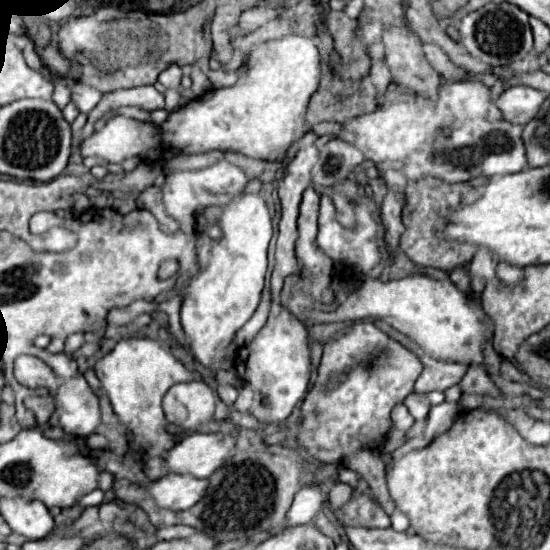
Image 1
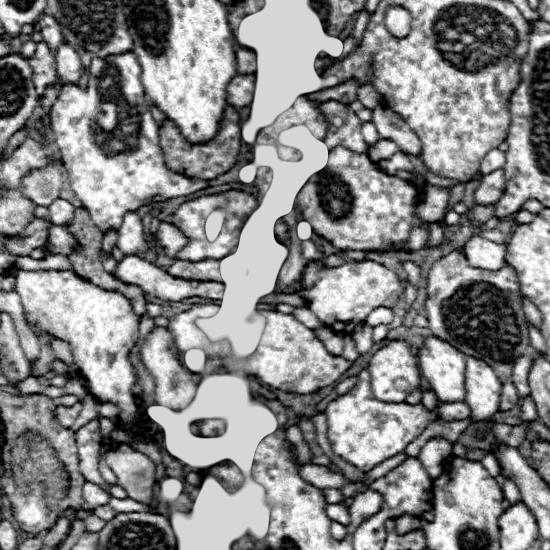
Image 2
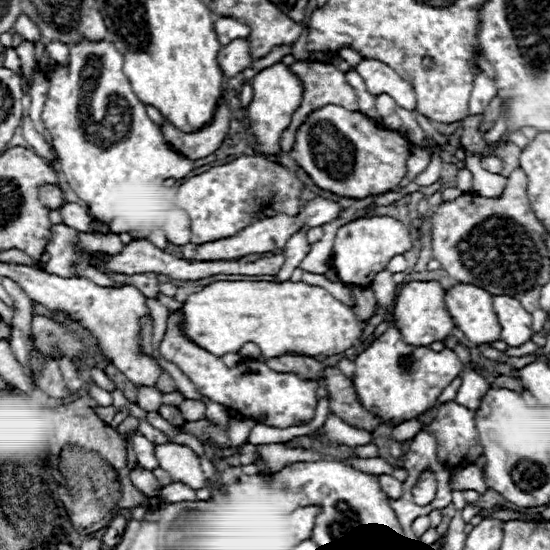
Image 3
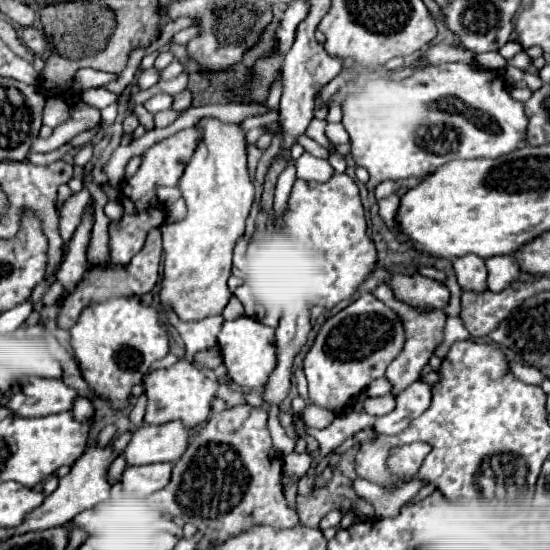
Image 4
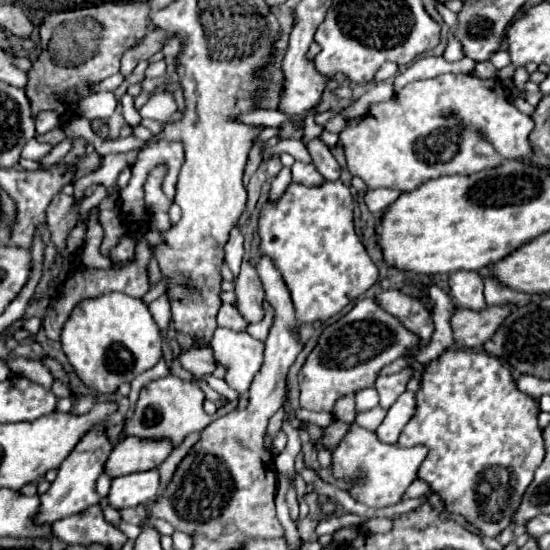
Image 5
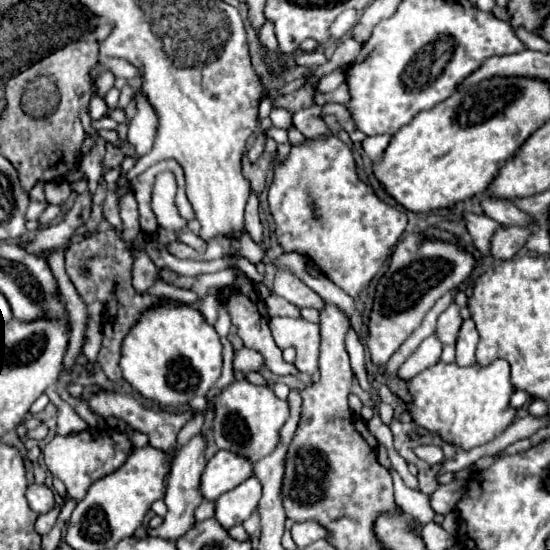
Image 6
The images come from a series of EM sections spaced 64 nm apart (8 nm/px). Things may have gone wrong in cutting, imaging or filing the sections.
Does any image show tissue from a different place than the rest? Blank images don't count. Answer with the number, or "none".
none

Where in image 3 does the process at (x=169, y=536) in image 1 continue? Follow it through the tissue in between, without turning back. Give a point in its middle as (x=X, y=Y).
(x=549, y=294)

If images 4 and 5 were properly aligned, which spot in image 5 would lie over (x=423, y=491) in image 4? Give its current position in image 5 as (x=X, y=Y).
(x=414, y=501)

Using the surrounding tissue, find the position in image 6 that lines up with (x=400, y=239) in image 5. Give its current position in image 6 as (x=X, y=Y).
(x=414, y=176)

